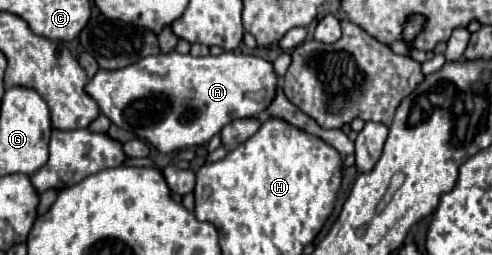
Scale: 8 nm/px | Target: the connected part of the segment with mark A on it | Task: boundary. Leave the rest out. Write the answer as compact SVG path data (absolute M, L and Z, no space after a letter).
M171 51L171 53L159 53L157 57L155 55L143 57L135 65L123 69L115 69L115 71L99 69L95 77L87 83L85 91L97 101L101 113L107 115L111 123L115 123L121 129L133 131L137 137L147 139L161 153L171 153L175 149L207 143L235 117L237 119L259 117L273 101L275 87L277 87L277 75L273 73L273 65L261 57L233 53L233 51L221 53L219 57L213 55L193 57L193 55L181 55L177 51Z

